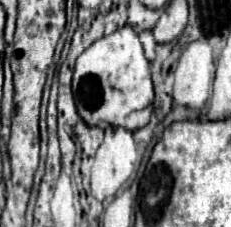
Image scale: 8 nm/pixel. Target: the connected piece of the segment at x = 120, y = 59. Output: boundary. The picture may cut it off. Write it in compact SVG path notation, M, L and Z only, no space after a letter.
M121 27L115 33L97 39L79 55L73 73L73 97L79 117L89 127L109 123L113 127L137 131L149 123L153 113L149 61L145 59L141 41L131 27Z

